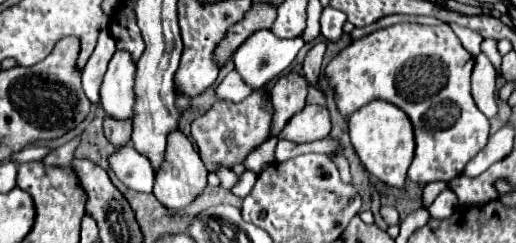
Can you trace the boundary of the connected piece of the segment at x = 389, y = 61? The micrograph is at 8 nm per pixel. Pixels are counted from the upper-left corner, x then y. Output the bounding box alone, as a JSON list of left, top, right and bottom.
[326,24,490,184]

